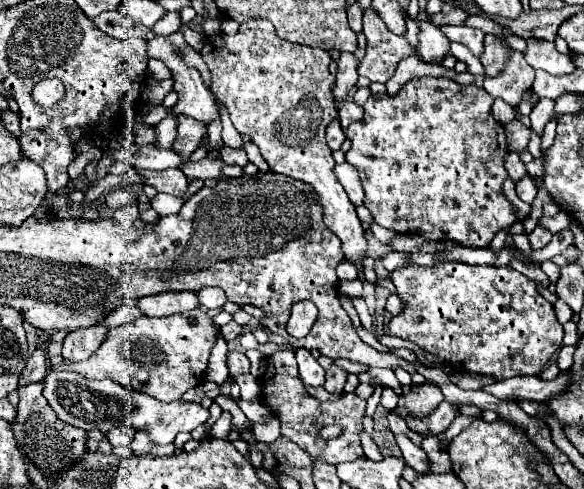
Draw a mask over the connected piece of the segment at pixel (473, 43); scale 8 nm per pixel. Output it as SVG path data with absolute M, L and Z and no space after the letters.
M441 26L441 32L451 40L451 42L461 42L467 46L475 56L481 54L485 34L477 28L467 28L467 26Z

